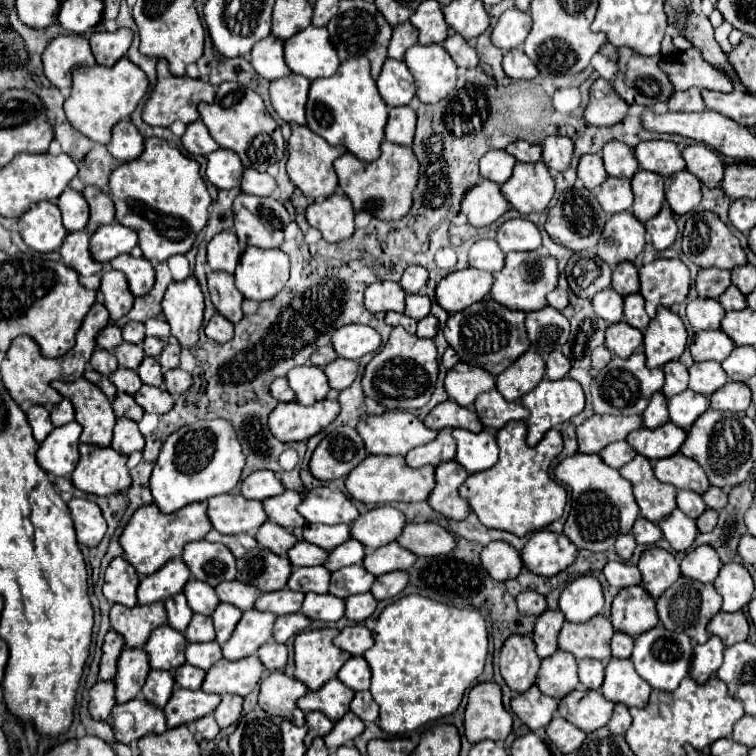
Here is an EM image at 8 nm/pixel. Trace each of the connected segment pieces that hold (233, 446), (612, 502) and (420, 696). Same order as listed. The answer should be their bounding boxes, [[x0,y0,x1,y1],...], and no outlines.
[[149,420,245,514],[555,454,639,552],[363,594,489,736]]

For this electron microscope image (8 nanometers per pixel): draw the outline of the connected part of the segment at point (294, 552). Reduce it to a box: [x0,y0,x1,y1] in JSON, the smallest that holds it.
[289,540,329,566]

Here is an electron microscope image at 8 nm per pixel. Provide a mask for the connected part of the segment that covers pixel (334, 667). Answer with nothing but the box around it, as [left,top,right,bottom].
[295,628,349,690]

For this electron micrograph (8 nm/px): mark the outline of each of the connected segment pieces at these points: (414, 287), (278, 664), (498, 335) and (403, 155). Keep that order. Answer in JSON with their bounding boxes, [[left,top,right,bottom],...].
[[399,266,429,294],[257,640,287,670],[443,300,529,376],[333,140,419,220]]

